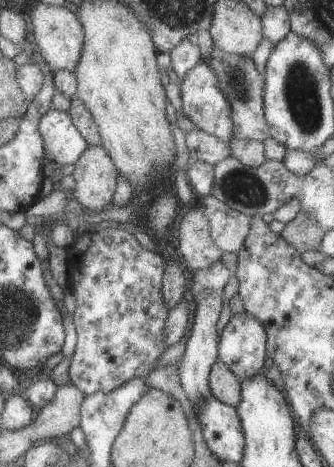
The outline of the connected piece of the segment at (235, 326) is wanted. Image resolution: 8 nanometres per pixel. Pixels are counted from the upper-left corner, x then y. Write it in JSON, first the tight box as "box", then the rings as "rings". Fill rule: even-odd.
{"box":[218,310,266,380],"rings":[[[245,310],[233,314],[218,335],[218,358],[239,380],[255,375],[266,354],[266,331]]]}

